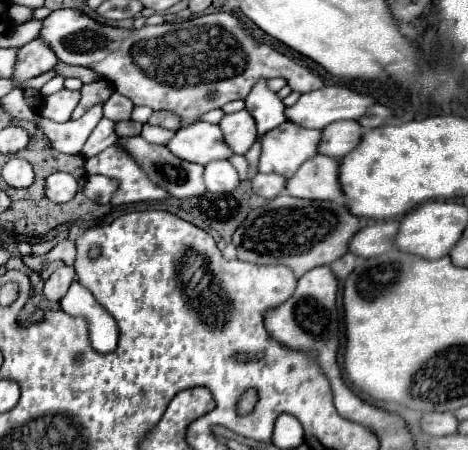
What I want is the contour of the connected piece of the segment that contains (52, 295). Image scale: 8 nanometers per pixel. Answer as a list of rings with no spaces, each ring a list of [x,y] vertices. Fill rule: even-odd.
[[[61,266],[61,268],[57,268],[57,270],[49,276],[49,280],[45,280],[43,294],[45,294],[45,297],[49,298],[49,300],[59,302],[59,300],[65,296],[65,292],[67,292],[69,284],[73,282],[73,278],[75,278],[75,270],[73,270],[71,266]]]

